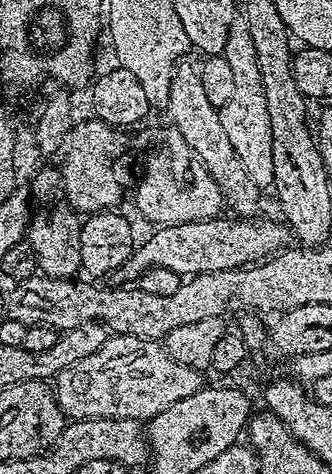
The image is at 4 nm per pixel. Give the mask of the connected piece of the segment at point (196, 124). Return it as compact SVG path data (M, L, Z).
M178 65L171 80L171 87L168 93L168 104L166 106L172 127L187 141L187 146L192 148L198 159L204 164L205 170L219 185L221 197L224 203L229 206L234 215L241 218L253 218L261 204L261 189L253 182L247 174L239 156L231 147L229 139L221 125L219 110L211 104L211 100L204 92L203 82L196 67Z

